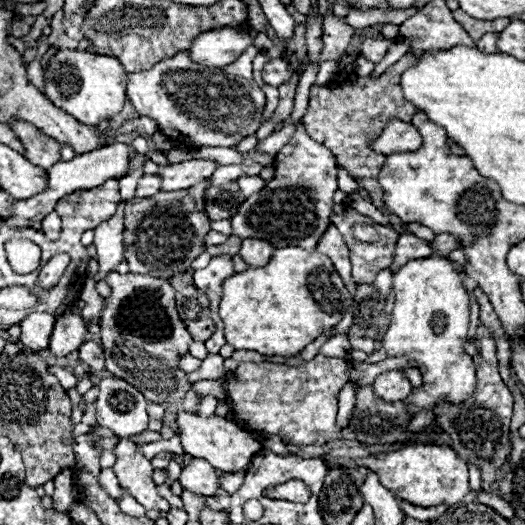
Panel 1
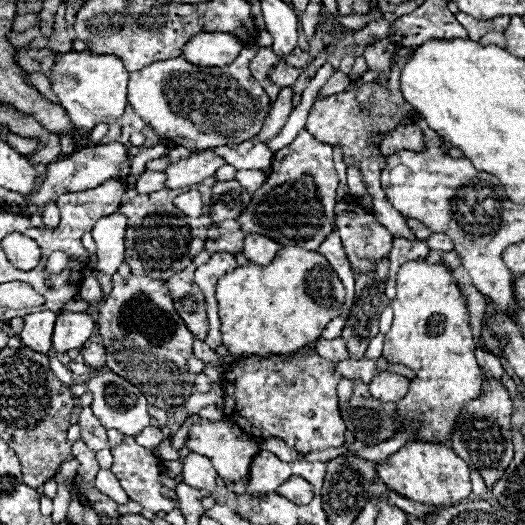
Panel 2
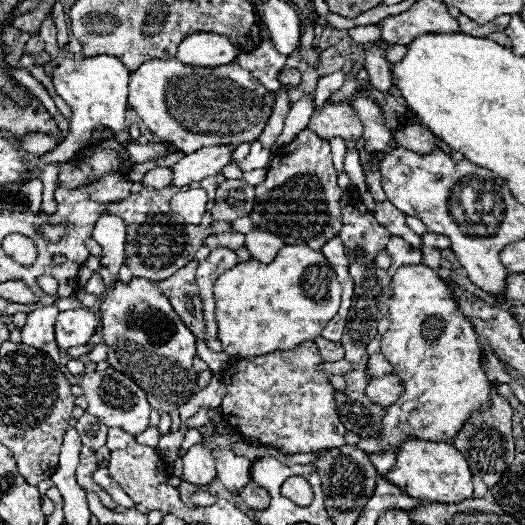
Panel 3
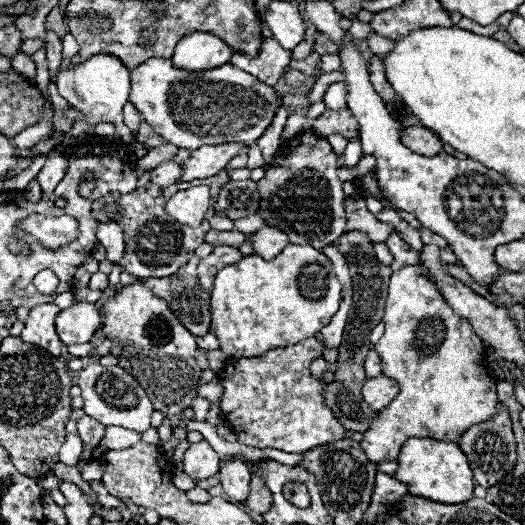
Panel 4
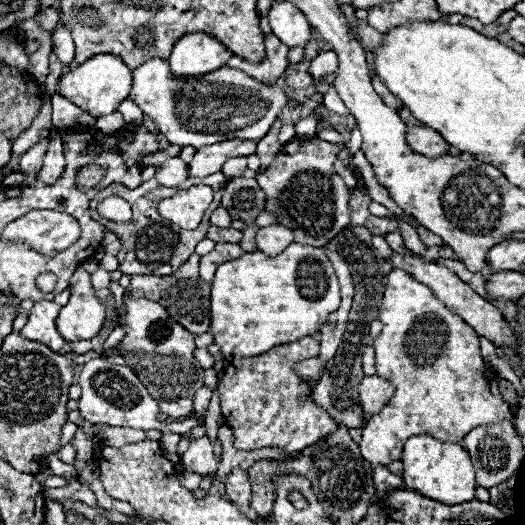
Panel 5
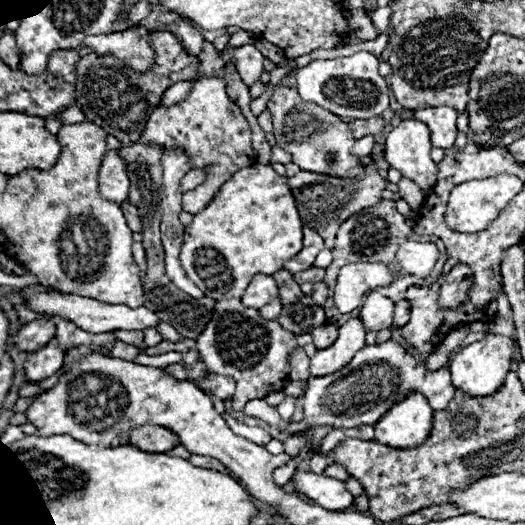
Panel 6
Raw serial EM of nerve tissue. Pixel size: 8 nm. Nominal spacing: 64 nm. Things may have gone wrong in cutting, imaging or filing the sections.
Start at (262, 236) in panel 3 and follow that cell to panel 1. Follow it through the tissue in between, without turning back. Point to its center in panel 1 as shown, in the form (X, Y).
(256, 252)

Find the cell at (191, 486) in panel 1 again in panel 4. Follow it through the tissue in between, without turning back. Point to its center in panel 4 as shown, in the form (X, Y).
(200, 462)

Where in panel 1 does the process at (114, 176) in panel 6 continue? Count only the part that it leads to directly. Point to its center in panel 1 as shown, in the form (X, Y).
(391, 386)

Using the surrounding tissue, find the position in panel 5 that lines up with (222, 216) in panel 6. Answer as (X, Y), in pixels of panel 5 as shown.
(282, 321)

